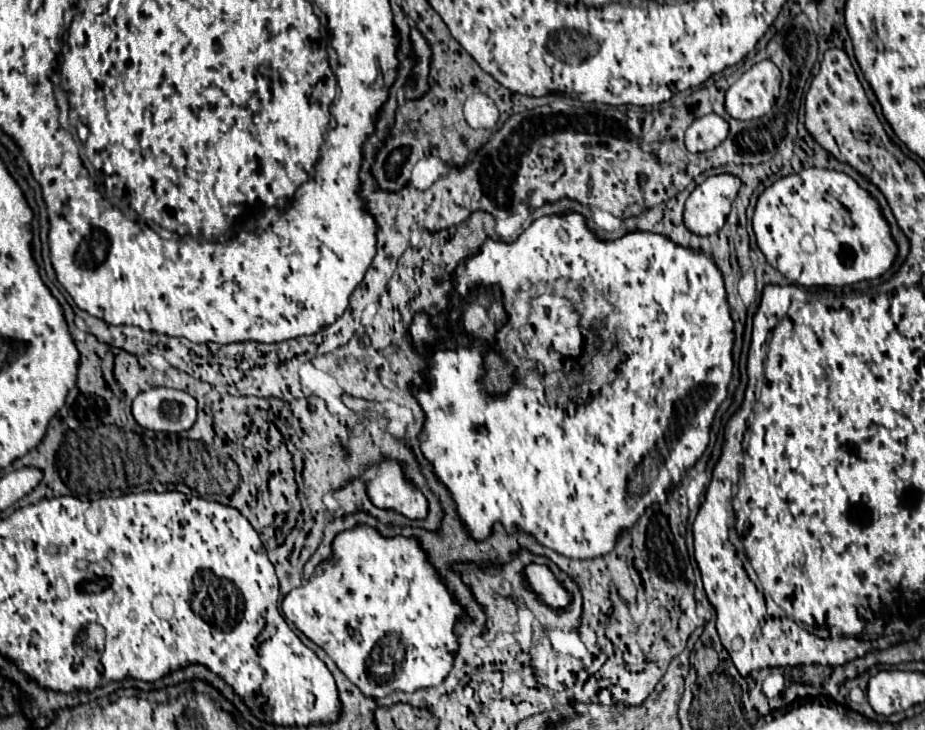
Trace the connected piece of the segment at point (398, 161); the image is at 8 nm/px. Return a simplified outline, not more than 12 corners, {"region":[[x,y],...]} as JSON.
{"region":[[394,149],[384,161],[388,179],[400,175],[410,149]]}

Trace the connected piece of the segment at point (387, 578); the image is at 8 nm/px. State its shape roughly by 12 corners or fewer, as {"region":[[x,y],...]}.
{"region":[[342,531],[282,611],[366,695],[440,685],[468,621],[410,537]]}

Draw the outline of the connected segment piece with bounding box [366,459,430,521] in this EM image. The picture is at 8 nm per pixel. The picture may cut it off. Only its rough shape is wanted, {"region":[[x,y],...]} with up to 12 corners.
{"region":[[384,459],[366,481],[372,505],[412,521],[426,519],[430,503]]}

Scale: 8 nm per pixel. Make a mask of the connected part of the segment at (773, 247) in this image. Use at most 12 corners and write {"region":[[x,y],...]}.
{"region":[[846,173],[772,183],[752,225],[802,287],[890,269],[878,201]]}

